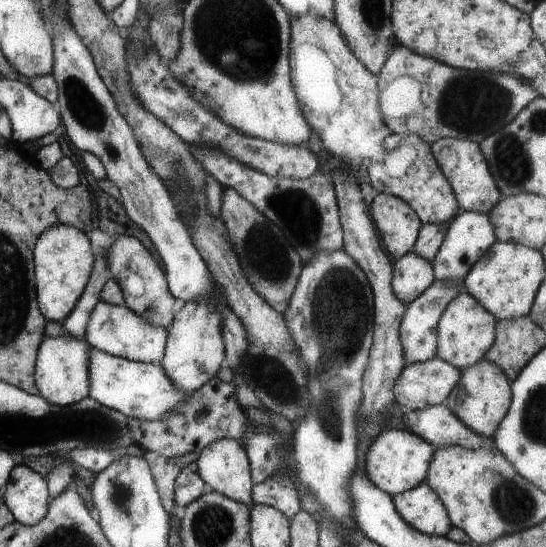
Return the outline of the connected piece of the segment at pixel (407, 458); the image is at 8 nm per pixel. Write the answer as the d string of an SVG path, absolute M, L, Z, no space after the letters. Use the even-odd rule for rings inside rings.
M387 429L383 431L369 447L367 451L367 461L365 461L365 471L367 471L367 477L371 479L371 485L377 487L379 491L383 491L387 497L395 497L403 491L409 491L421 483L425 483L425 477L427 477L427 469L429 469L429 463L431 463L431 457L433 457L435 449L415 437L413 433L409 431L403 431L403 429Z

